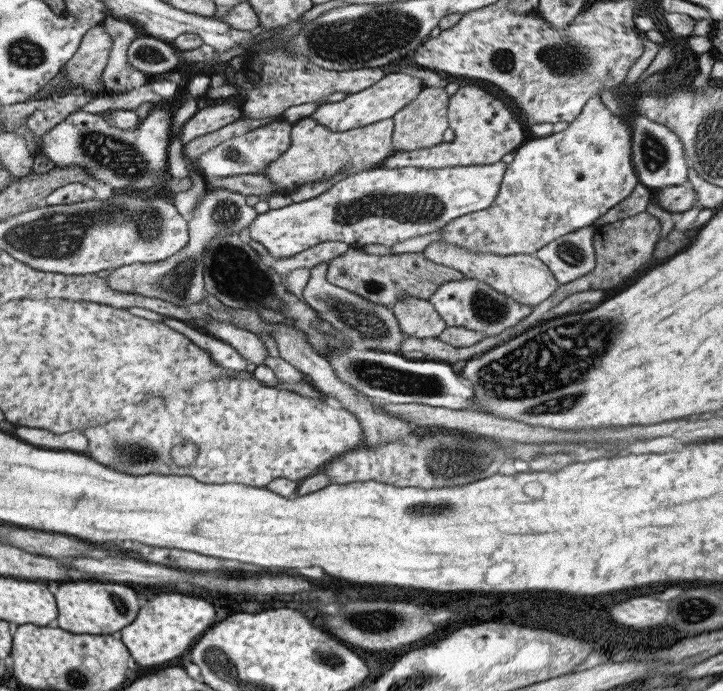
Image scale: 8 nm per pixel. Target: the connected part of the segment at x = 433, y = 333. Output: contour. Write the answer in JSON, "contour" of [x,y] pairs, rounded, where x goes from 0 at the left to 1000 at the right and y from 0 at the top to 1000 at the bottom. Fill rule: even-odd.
{"contour":[[[557,431],[541,444],[559,486],[602,489],[617,475],[592,434]]]}

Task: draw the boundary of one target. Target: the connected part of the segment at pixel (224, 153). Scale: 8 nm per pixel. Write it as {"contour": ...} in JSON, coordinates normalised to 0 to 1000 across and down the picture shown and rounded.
{"contour":[[[378,174],[353,188],[314,201],[282,220],[272,233],[282,258],[311,258],[331,252],[358,252],[385,226],[389,226],[402,208],[401,191],[404,181],[394,174]]]}

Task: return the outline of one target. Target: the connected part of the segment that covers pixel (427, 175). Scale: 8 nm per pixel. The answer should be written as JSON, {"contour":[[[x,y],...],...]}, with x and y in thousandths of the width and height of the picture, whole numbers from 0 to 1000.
{"contour":[[[692,232],[685,237],[615,243],[516,242],[485,252],[485,255],[477,255],[436,287],[358,308],[343,323],[344,342],[367,357],[372,375],[401,372],[452,349],[476,350],[492,359],[501,359],[506,353],[527,353],[527,356],[539,357],[563,344],[609,333],[628,315],[674,301],[683,292],[690,278],[698,245],[700,237]]]}

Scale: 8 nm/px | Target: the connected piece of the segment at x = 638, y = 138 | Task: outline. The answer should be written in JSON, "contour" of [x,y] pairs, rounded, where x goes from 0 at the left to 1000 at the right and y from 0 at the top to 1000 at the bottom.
{"contour":[[[878,166],[873,175],[873,234],[884,266],[902,276],[945,266],[950,255],[946,216],[939,198],[921,182]]]}

